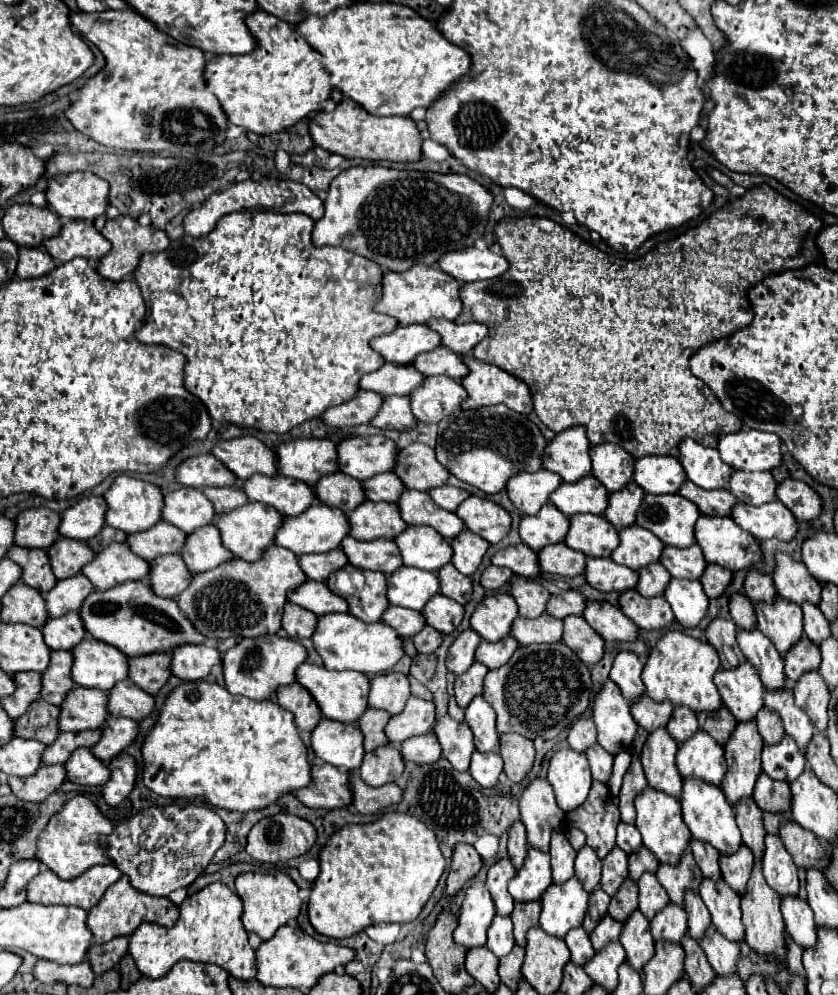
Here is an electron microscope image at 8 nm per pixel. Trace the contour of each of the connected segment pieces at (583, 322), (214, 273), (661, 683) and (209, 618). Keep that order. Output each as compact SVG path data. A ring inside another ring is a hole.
M770 185L754 187L752 191L742 195L740 199L732 201L728 205L728 213L724 213L724 209L722 209L722 213L720 211L712 213L706 221L702 221L698 225L698 237L678 237L674 241L668 241L668 245L666 242L661 242L652 253L648 253L642 259L632 259L632 261L622 261L618 257L606 255L598 247L590 245L582 237L574 235L570 229L566 229L546 217L504 219L494 231L496 231L498 245L504 251L504 257L510 261L510 271L506 271L498 279L468 283L462 287L462 293L460 293L462 303L464 303L464 313L460 315L458 321L476 321L476 323L484 323L490 327L490 335L474 347L474 357L478 361L496 365L496 367L508 371L510 375L522 379L532 389L536 415L554 433L560 433L560 431L570 429L574 425L584 425L592 445L618 443L636 459L648 457L648 455L674 455L672 451L676 451L678 443L682 443L682 439L686 439L686 437L692 437L696 443L716 447L720 435L734 433L734 431L742 429L744 423L734 413L724 411L724 407L722 407L722 403L718 403L714 391L710 391L710 387L706 383L702 383L702 379L694 377L694 373L688 371L690 369L688 361L706 343L726 339L734 331L752 323L754 307L748 299L750 287L758 285L768 275L788 271L788 269L802 269L802 267L808 267L808 265L818 263L822 259L822 253L818 251L818 245L816 245L818 217L814 213L810 213L806 207L802 207L800 203L780 195ZM566 273L590 273L590 281L584 281L584 277L566 277Z
M274 211L230 213L216 223L216 229L206 239L192 239L184 235L180 241L172 241L170 247L162 253L144 255L138 269L134 271L134 279L142 289L142 297L146 301L146 319L142 329L136 331L136 339L140 339L142 343L166 345L186 355L188 359L186 389L194 393L198 399L202 399L202 403L210 411L210 417L218 423L232 423L238 427L258 429L258 431L288 433L290 429L294 429L304 421L318 419L326 409L350 401L352 395L356 395L360 389L358 379L362 379L362 375L366 373L378 371L380 363L384 363L384 359L370 347L370 339L394 331L398 327L398 321L374 311L374 303L378 301L378 297L382 297L382 275L384 275L382 267L342 247L314 247L312 229L314 229L314 221L302 213L290 213L290 215L274 213Z
M670 631L652 649L642 671L642 681L646 685L646 695L656 703L670 701L672 705L686 705L694 713L710 713L722 707L722 697L718 695L718 687L712 681L718 667L718 653L708 643L678 631Z
M274 545L254 563L232 559L212 571L196 573L190 587L182 591L176 601L194 627L208 639L228 639L232 635L258 637L276 633L282 627L282 611L288 601L288 591L306 581L302 567L298 567L298 555Z

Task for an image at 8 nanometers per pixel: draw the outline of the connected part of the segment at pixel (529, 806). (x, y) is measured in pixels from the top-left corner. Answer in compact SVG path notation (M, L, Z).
M532 781L520 797L522 823L526 825L528 845L548 853L550 837L554 831L564 831L568 821L566 813L558 807L554 789L548 781Z

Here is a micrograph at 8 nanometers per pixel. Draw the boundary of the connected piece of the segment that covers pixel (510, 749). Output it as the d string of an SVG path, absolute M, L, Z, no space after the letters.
M518 733L500 735L500 755L504 759L504 773L510 781L522 783L536 759L534 743Z

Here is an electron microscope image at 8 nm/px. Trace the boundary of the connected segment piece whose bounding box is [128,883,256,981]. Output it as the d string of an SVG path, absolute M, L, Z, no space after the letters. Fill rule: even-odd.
M212 883L194 895L188 895L180 905L180 917L174 927L166 929L154 923L142 923L130 935L128 953L136 967L152 979L164 977L178 961L212 963L226 969L236 979L254 979L256 951L248 943L248 933L242 927L242 899L224 883Z

